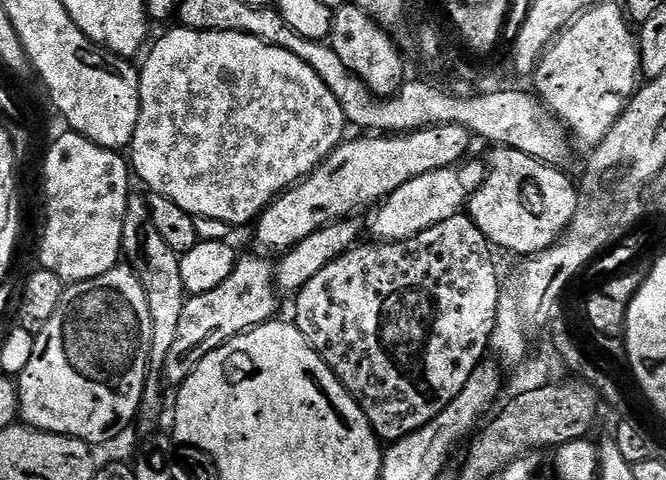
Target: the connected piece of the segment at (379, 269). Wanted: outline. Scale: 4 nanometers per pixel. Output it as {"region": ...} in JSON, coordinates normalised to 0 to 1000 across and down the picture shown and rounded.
{"region":[[[701,446],[658,463],[613,500],[557,506],[514,529],[443,610],[441,673],[538,838],[566,910],[587,921],[658,871],[728,748],[745,677],[754,575],[751,583],[739,544],[740,510]]]}

